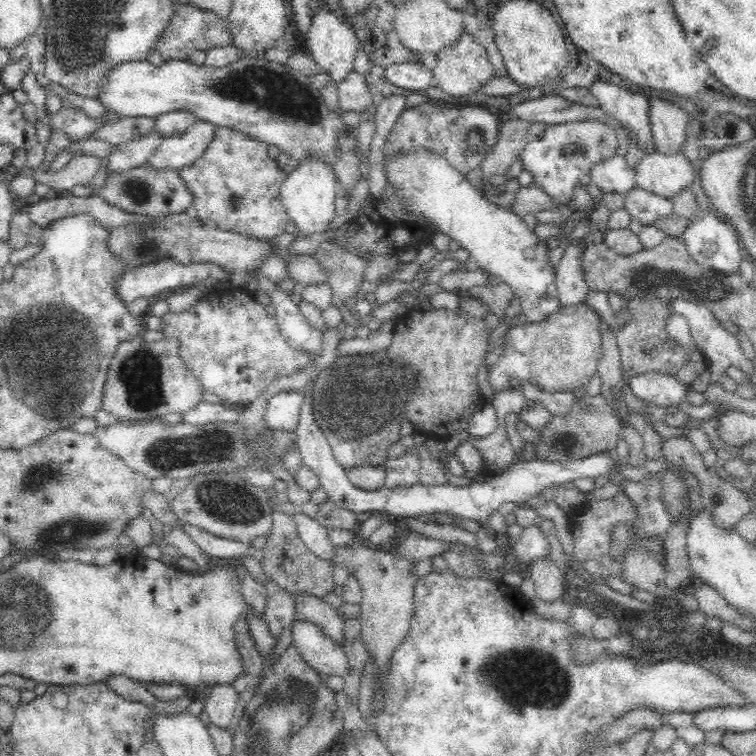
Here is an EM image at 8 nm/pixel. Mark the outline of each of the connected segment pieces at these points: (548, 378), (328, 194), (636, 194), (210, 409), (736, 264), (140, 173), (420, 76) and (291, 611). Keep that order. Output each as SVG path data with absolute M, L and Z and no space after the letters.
M587 303L574 306L559 307L554 314L539 322L538 325L530 323L514 323L504 336L506 349L493 366L489 382L494 390L508 389L508 381L512 377L519 377L523 382L528 382L540 389L542 393L554 394L557 392L577 392L583 389L590 378L597 373L602 356L602 317Z
M312 159L297 163L297 167L289 173L286 182L281 186L279 197L289 220L296 225L298 237L308 238L330 230L330 224L337 216L334 200L339 193L334 171L324 165L324 162Z
M644 189L632 190L624 201L625 209L643 227L654 225L658 220L668 218L673 214L671 199L656 196Z
M208 399L182 415L181 422L202 427L214 422L234 423L238 416L238 411L232 411L221 402Z
M706 211L704 215L691 222L687 232L683 234L681 239L686 243L690 258L696 263L711 268L727 277L739 274L740 265L744 260L740 241L736 237L736 231L726 222L721 221L715 214Z
M135 168L123 173L109 174L103 198L108 204L135 215L160 216L186 211L192 204L192 195L184 186L180 173L174 169L154 170Z
M424 63L392 64L384 69L388 85L410 92L429 91L433 84L433 73Z
M268 581L265 584L267 592L267 607L265 610L265 623L272 641L277 642L282 636L284 628L294 622L296 616L296 595L285 592L276 583Z

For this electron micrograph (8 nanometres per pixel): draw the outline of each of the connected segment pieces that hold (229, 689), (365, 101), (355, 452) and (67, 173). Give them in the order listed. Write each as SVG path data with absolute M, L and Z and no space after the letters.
M219 684L210 688L203 703L204 711L214 726L226 729L232 722L240 700L239 695L232 685Z
M352 73L342 86L339 86L339 109L343 112L364 112L374 104L374 96L365 76Z
M458 297L454 310L408 308L394 321L395 330L388 346L380 350L337 356L330 368L316 376L313 386L316 420L335 460L346 472L363 469L364 466L382 467L389 458L390 448L399 443L404 420L412 422L424 432L432 432L433 436L466 433L474 414L478 414L487 404L478 385L478 370L485 363L490 344L492 330L486 324L488 314L490 305L478 297Z
M88 155L77 156L72 159L62 170L39 171L34 174L34 180L40 184L46 184L48 188L56 192L71 190L78 184L88 185L93 176L99 171L100 165L97 158Z

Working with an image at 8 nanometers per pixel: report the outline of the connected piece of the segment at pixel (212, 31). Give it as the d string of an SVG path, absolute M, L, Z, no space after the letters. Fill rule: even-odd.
M182 5L171 25L164 30L156 49L164 62L167 63L168 61L188 61L196 50L207 51L216 47L227 47L228 45L230 45L230 40L226 20L193 5Z

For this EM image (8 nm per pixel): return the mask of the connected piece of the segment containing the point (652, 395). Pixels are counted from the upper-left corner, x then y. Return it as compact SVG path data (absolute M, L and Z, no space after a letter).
M662 373L633 375L627 378L627 383L636 398L655 407L679 404L685 390L691 390L691 386L682 385L676 377Z

